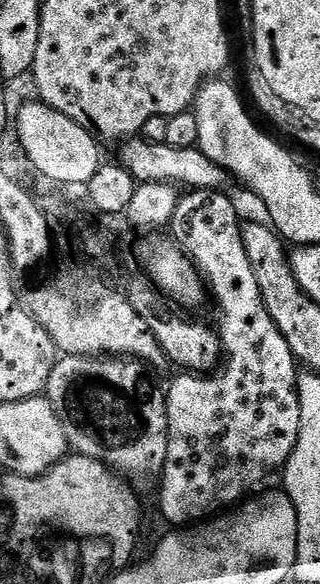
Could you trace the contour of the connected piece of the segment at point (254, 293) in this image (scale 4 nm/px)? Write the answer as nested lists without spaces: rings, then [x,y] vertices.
[[[190,189],[183,192],[178,198],[174,217],[168,224],[169,231],[174,232],[172,237],[178,248],[193,261],[202,274],[209,296],[210,293],[214,296],[214,305],[218,308],[216,332],[224,358],[224,367],[209,375],[183,372],[180,375],[183,377],[176,378],[170,390],[167,388],[164,393],[169,437],[160,479],[160,511],[172,527],[197,524],[221,512],[222,507],[226,509],[243,500],[247,496],[246,491],[254,488],[270,470],[279,470],[285,466],[298,442],[300,366],[284,335],[280,335],[276,323],[272,323],[268,307],[264,307],[260,283],[256,283],[256,271],[252,271],[252,263],[248,263],[248,251],[244,251],[242,226],[233,199],[226,191],[216,189]]]

